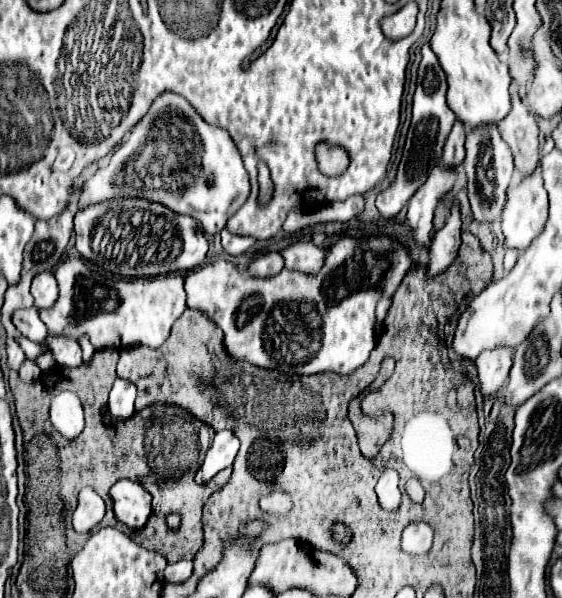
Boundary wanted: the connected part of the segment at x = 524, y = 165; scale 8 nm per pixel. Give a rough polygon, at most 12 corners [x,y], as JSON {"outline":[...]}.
{"outline":[[511,89],[511,111],[499,123],[515,169],[531,175],[541,159],[535,117]]}

